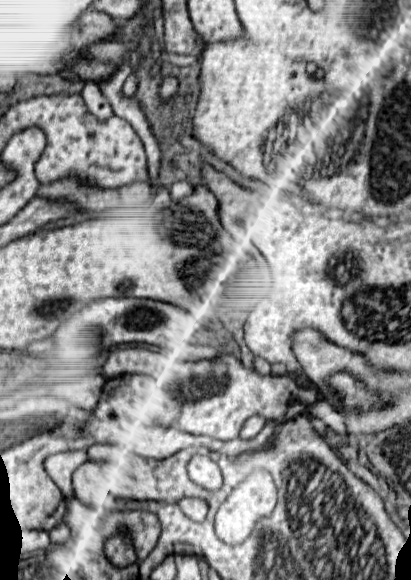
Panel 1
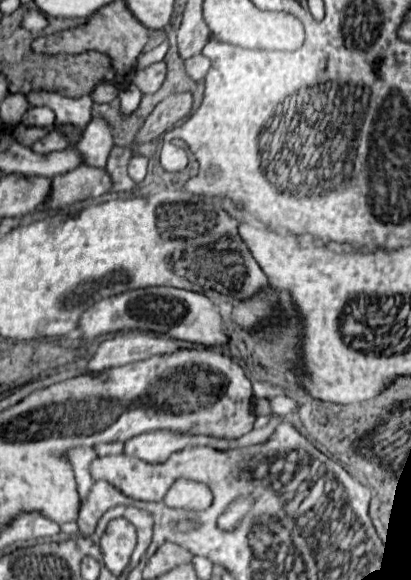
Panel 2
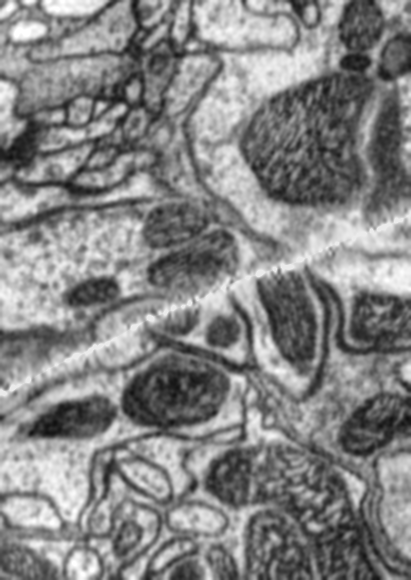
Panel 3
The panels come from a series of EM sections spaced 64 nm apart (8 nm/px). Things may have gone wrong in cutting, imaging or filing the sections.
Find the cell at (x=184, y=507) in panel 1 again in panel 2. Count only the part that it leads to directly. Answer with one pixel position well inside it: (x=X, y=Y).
(x=201, y=501)

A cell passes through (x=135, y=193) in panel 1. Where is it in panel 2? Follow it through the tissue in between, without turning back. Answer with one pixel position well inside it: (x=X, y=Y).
(x=117, y=166)

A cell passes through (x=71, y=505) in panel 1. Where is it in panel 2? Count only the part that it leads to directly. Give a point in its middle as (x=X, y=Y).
(x=101, y=497)

